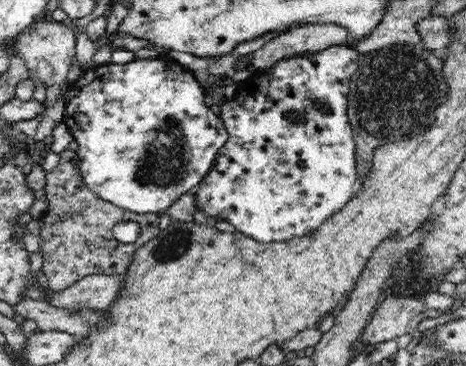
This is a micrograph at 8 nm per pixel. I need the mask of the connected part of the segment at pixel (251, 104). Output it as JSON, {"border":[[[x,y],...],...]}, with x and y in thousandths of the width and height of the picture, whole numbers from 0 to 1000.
{"border":[[[747,123],[712,126],[689,142],[672,145],[665,156],[629,156],[601,164],[552,202],[530,199],[515,208],[511,238],[496,270],[474,279],[472,325],[489,361],[483,396],[470,407],[466,434],[448,473],[431,492],[431,500],[414,519],[421,563],[448,593],[464,601],[487,604],[528,645],[543,648],[556,664],[586,664],[586,658],[616,658],[633,648],[655,648],[663,637],[676,637],[680,626],[723,577],[732,577],[736,560],[758,538],[768,495],[764,464],[764,407],[753,336],[747,325],[747,254],[758,197],[770,183],[779,153]]]}

